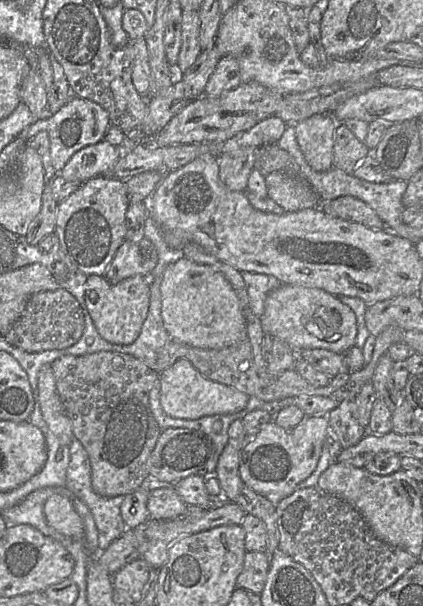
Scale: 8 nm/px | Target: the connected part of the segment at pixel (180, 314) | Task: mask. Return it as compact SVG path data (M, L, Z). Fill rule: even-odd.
M182 257L169 264L161 281L161 316L171 339L204 349L223 349L248 339L239 299L225 276L209 265Z

